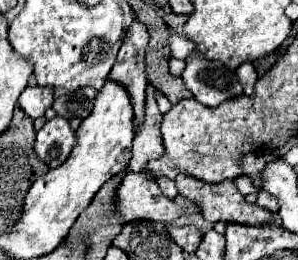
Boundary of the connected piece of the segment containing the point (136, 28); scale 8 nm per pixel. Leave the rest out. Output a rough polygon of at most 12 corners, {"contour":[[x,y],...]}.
{"contour":[[135,17],[109,79],[131,95],[135,129],[143,119],[147,27]]}

